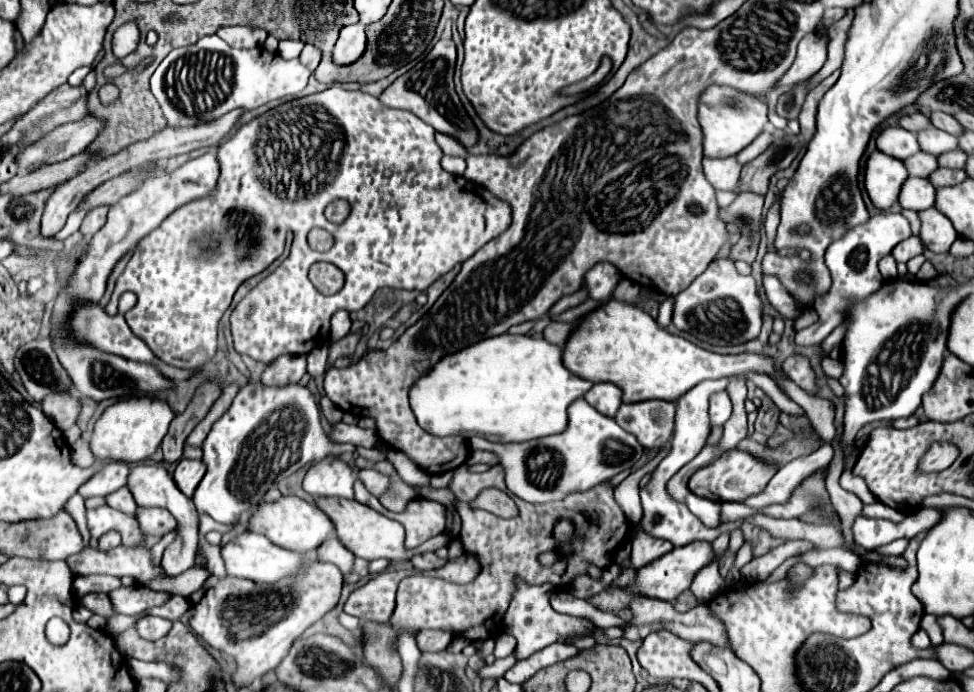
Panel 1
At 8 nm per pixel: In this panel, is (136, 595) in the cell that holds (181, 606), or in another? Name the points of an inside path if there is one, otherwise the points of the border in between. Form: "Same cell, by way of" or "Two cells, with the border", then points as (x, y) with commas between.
Two cells, with the border (147, 611), (150, 611), (152, 608), (155, 607), (163, 606), (166, 602), (168, 602), (168, 600), (170, 600), (170, 598), (173, 598), (173, 595)

